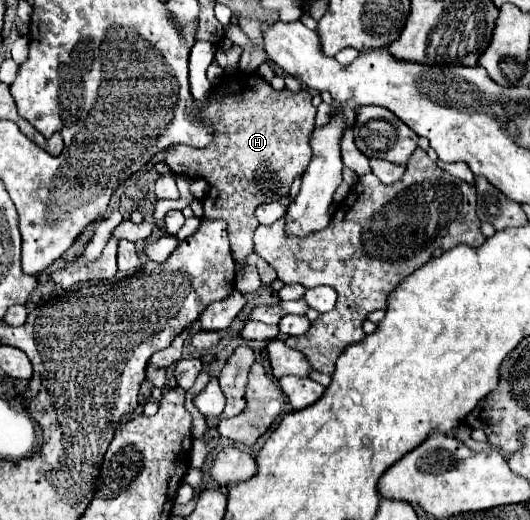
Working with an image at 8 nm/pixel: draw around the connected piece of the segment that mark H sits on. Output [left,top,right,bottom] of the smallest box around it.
[165,71,317,261]

